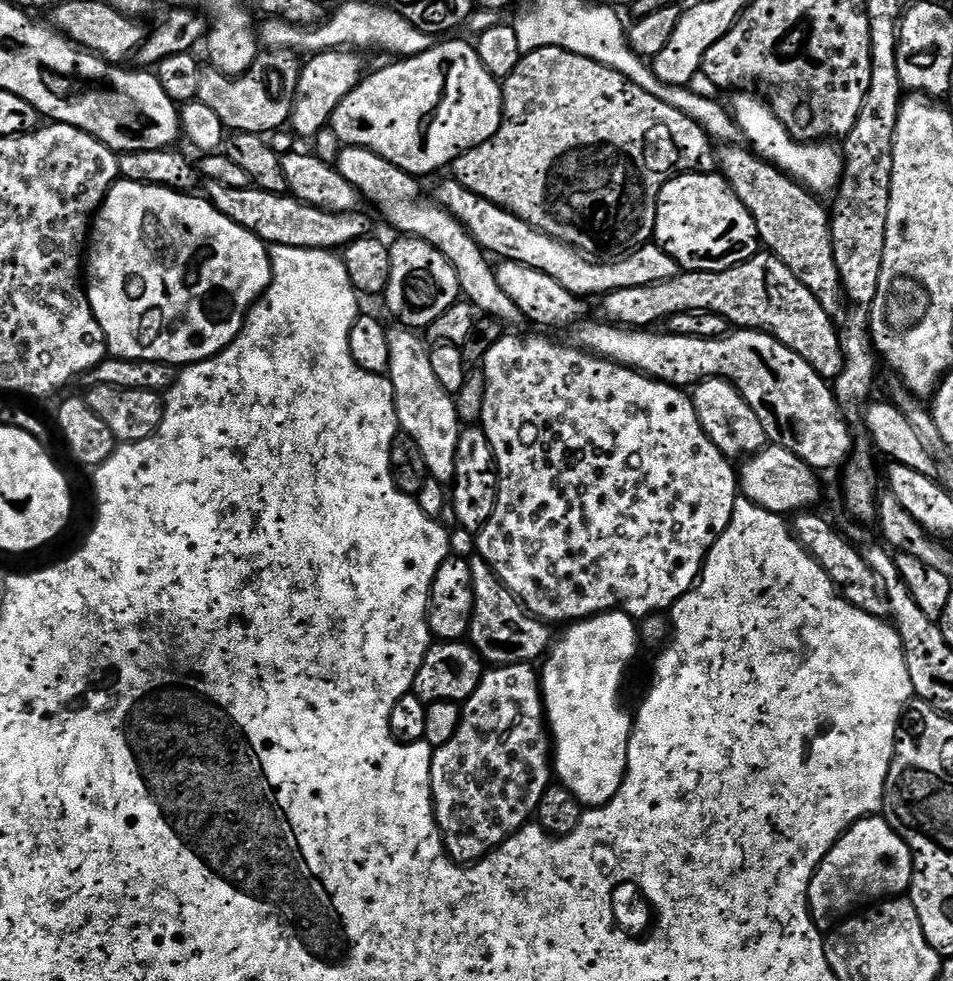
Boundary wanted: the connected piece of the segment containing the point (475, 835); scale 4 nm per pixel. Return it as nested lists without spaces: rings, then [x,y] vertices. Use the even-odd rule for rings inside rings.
[[[531,663],[527,664],[502,664],[492,666],[484,673],[484,677],[478,682],[474,694],[470,694],[468,700],[463,701],[461,707],[461,720],[454,736],[445,745],[435,749],[432,754],[432,805],[436,811],[436,824],[440,827],[440,834],[444,837],[444,849],[448,855],[458,864],[475,864],[483,856],[493,852],[507,836],[513,836],[517,830],[523,828],[535,817],[538,802],[542,802],[542,794],[548,785],[554,780],[554,745],[550,739],[550,733],[544,715],[544,694],[540,691],[540,677],[537,669]]]

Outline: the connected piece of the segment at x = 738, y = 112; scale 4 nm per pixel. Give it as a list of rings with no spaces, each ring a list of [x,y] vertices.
[[[740,94],[733,104],[730,104],[730,111],[736,119],[736,125],[740,127],[743,139],[750,145],[751,151],[754,152],[761,160],[769,161],[780,169],[783,173],[787,173],[789,177],[798,184],[803,185],[809,192],[813,194],[821,194],[820,192],[835,193],[840,187],[840,179],[844,176],[844,158],[839,147],[836,148],[832,142],[801,142],[795,140],[786,130],[786,126],[782,124],[779,118],[772,112],[772,105],[760,100],[756,96],[744,96],[748,94]]]

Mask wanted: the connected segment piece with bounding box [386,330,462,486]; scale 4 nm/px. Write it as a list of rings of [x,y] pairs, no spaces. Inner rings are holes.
[[[412,330],[399,331],[393,331],[388,338],[390,362],[386,375],[394,386],[394,402],[396,403],[400,432],[405,436],[414,438],[414,442],[418,442],[418,450],[422,450],[422,458],[426,458],[429,477],[448,486],[456,479],[456,455],[458,454],[458,442],[462,431],[462,425],[455,410],[455,399],[453,393],[442,390],[442,386],[434,374],[434,369],[430,367],[430,351],[427,347],[424,348],[423,342],[416,337],[419,335]]]

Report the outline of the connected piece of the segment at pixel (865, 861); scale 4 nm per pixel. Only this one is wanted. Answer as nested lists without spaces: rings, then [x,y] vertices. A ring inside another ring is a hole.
[[[883,815],[867,816],[848,829],[843,838],[830,850],[830,854],[826,854],[823,862],[816,867],[816,873],[808,891],[808,909],[817,928],[831,930],[857,910],[885,898],[903,897],[911,887],[912,851],[908,849],[908,843],[888,825]]]

